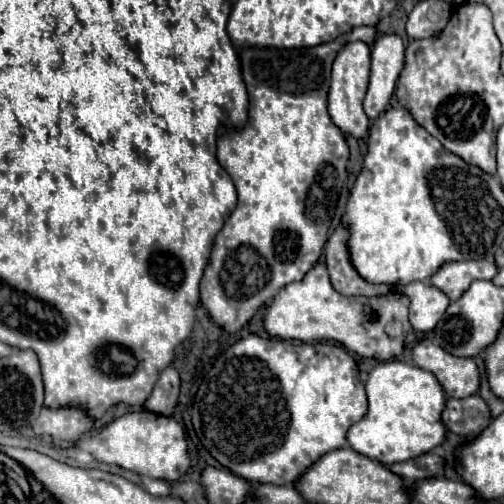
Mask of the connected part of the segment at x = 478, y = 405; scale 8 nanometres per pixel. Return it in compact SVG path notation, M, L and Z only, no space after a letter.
M468 396L460 400L450 398L442 410L442 422L450 432L462 438L472 438L488 426L490 412L480 396Z

